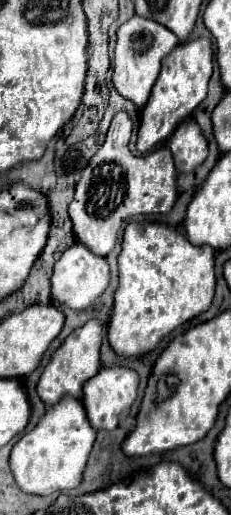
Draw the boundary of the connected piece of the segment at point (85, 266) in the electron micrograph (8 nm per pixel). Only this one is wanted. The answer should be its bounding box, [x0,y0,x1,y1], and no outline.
[50,243,108,309]

